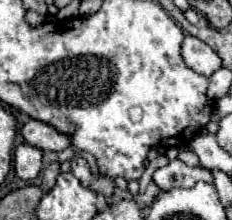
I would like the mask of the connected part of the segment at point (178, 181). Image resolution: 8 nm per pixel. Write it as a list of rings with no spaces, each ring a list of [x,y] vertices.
[[[170,148],[166,152],[166,158],[168,158],[168,164],[162,166],[162,168],[156,168],[152,180],[156,182],[156,186],[166,192],[166,190],[174,190],[174,188],[190,188],[194,186],[196,182],[214,182],[214,176],[208,168],[202,168],[202,166],[196,166],[196,168],[190,168],[186,166],[182,160],[178,160],[178,152],[180,148]]]

